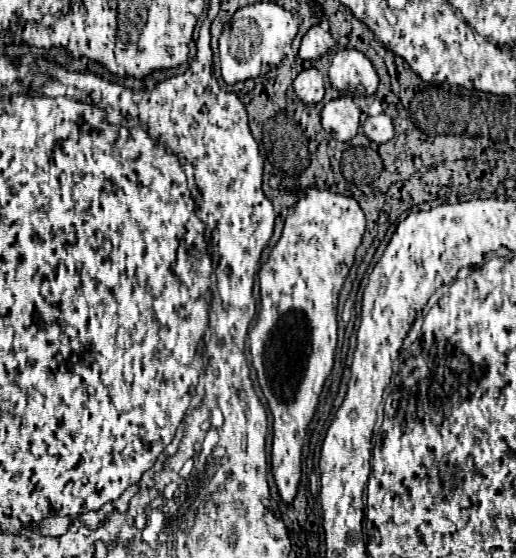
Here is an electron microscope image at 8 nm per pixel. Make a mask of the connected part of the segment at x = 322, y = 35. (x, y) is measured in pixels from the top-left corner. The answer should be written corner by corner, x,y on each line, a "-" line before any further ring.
315,25
305,33
305,37
301,41
301,47
299,47
299,57
307,59
307,61
319,59
319,57
327,55
333,45
335,45
335,41
333,41
331,33
325,27

